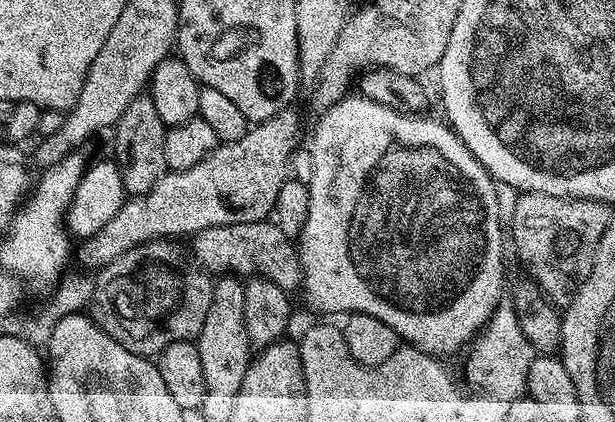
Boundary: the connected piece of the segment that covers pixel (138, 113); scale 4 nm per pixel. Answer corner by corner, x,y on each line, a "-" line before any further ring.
148,94
132,98
128,102
128,110
120,114
118,123
112,129
114,135
113,159
121,165
122,181
127,197
144,196
168,171
164,162
164,138
167,125
156,111
156,102

